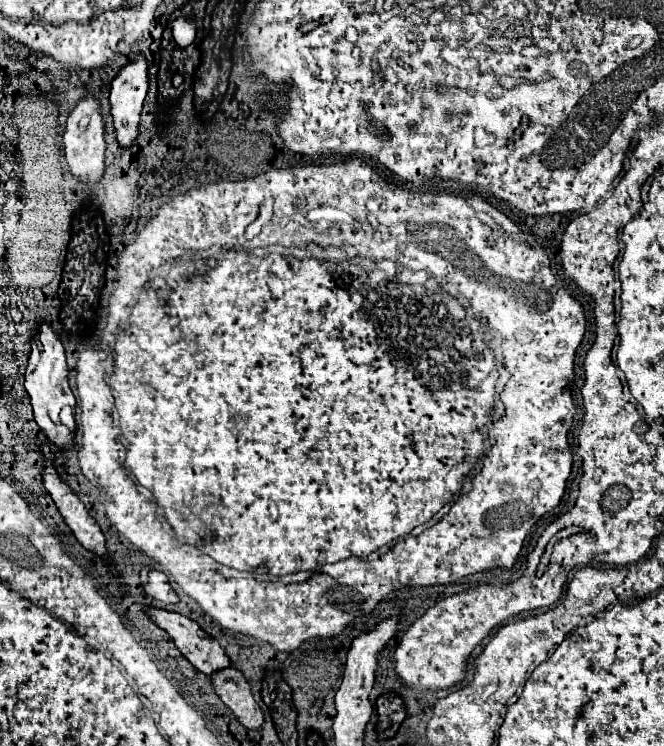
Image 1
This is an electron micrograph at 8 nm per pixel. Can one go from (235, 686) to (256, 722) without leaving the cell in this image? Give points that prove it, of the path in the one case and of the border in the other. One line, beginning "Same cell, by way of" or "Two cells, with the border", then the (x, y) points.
Same cell, by way of (236, 708)

